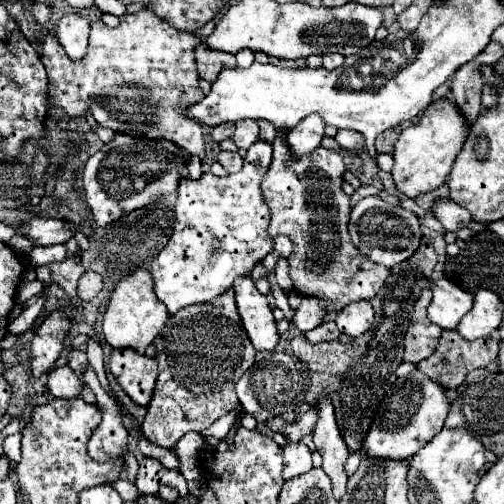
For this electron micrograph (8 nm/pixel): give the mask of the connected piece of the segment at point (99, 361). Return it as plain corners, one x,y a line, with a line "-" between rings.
87,339
87,351
85,351
85,353
87,353
89,365
91,365
93,371
97,373
97,377
99,377
103,389
111,393
109,383
107,383
107,377
105,377
105,369
103,369
103,351
101,351
101,345
99,345
97,341
93,341
93,339

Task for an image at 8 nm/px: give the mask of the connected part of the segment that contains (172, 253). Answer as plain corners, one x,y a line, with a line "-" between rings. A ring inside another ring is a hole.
257,141
249,147
243,169
235,175
215,177
211,173
203,173
201,179
183,177
179,183
179,197
175,203
175,225
173,233
163,247
163,251
155,257
151,265
151,275
155,283
155,295
167,305
169,313
175,315
179,309
207,303
223,291
227,291
233,281
241,275
249,275
257,261
261,261
267,253
273,251
273,239
267,235
269,211
261,197
261,179
271,163
271,143

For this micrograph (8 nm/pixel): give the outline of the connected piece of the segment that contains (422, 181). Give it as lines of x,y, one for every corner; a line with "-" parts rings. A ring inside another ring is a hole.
435,99
425,111
417,125
409,125
401,131
395,149
393,149
393,181
399,191
415,199
419,193
433,191
445,183
445,177
451,173
451,167
467,141
469,129
473,125
461,115
457,103
449,99

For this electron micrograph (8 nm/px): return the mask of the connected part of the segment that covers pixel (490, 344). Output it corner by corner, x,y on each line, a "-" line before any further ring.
447,329
447,331
441,333
441,339
439,339
439,345
437,345
435,353
431,357
419,361
417,369
421,369
427,377
435,379
435,383
443,385
445,389
455,389
463,383
463,379
467,377
469,371
473,371
477,367
487,367
491,361
495,361
497,353
499,353
499,345
491,337
467,341
455,329

